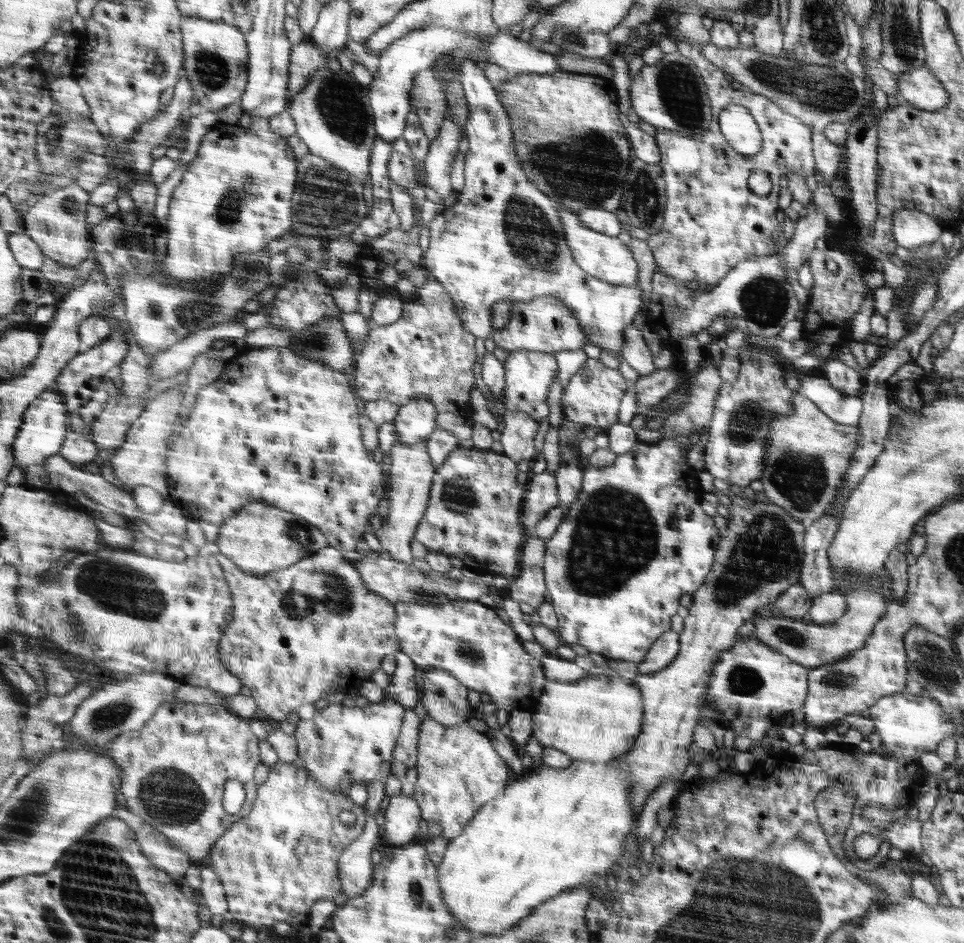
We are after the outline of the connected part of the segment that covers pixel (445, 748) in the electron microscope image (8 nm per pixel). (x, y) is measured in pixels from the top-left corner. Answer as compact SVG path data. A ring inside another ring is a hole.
M427 714L419 727L417 747L417 761L414 766L416 783L414 794L411 796L414 797L414 800L417 800L421 810L421 818L427 822L440 824L442 826L441 836L445 839L456 838L486 804L490 804L491 801L500 797L508 787L510 768L494 752L490 738L468 726L466 721L456 726L444 726L434 721Z

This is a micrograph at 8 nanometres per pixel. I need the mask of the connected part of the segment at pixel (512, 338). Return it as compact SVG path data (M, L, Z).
M536 296L536 299L526 304L510 304L510 321L494 333L493 339L498 348L503 348L509 353L520 349L554 353L561 350L578 350L590 342L577 320L570 308L556 296Z

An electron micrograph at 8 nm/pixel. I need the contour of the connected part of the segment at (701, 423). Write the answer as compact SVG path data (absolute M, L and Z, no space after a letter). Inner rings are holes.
M707 364L689 379L690 390L689 399L686 405L683 406L675 415L670 415L664 418L663 426L659 431L653 432L646 427L637 432L637 440L639 444L657 444L664 438L676 438L677 436L689 436L692 432L703 430L705 426L709 426L713 419L714 403L722 386L723 380L718 374L717 367L714 364Z

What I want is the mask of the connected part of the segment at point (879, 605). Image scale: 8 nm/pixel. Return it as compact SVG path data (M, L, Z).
M835 576L837 590L845 594L849 609L835 623L816 625L815 622L803 622L799 618L782 617L777 613L772 617L756 617L753 634L774 653L785 655L788 659L800 663L806 669L812 669L832 662L842 662L850 658L856 650L862 650L866 641L872 636L874 624L886 610L886 600L882 593L874 590L867 582L850 579L851 576Z

